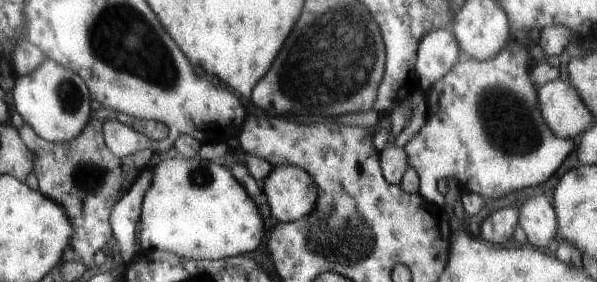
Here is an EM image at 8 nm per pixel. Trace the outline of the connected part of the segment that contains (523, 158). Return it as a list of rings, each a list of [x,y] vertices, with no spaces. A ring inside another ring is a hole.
[[[517,41],[509,43],[509,47],[505,46],[497,54],[496,58],[486,62],[474,60],[464,53],[459,53],[459,59],[457,59],[457,63],[452,67],[452,70],[448,74],[445,74],[439,82],[431,86],[430,90],[426,91],[426,105],[429,105],[429,109],[426,111],[426,124],[418,132],[414,131],[411,135],[406,134],[402,140],[408,165],[415,169],[419,176],[420,188],[418,193],[431,203],[443,206],[444,195],[438,190],[438,186],[441,181],[447,179],[453,182],[453,184],[460,186],[462,190],[475,192],[481,197],[489,197],[489,199],[497,199],[513,191],[519,191],[519,189],[530,190],[533,186],[540,184],[543,179],[549,179],[561,167],[561,163],[569,157],[569,153],[573,151],[573,141],[559,138],[551,131],[551,128],[543,117],[543,113],[540,111],[539,97],[536,95],[536,89],[537,87],[535,87],[534,83],[529,81],[529,55],[527,55],[527,49],[523,45],[519,45]]]

